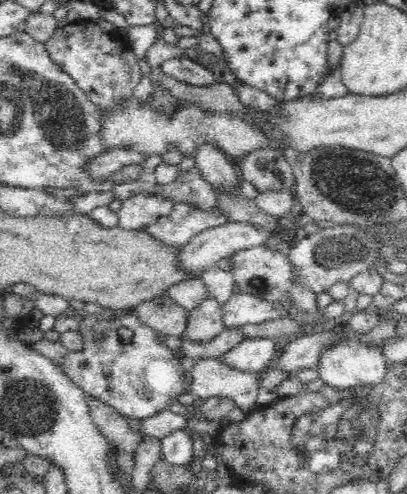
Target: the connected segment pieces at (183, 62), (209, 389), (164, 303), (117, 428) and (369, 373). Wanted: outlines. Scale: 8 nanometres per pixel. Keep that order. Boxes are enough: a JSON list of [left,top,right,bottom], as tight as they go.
[[160,56,215,87],[187,359,263,408],[132,294,190,338],[88,398,145,475],[318,342,389,390]]

